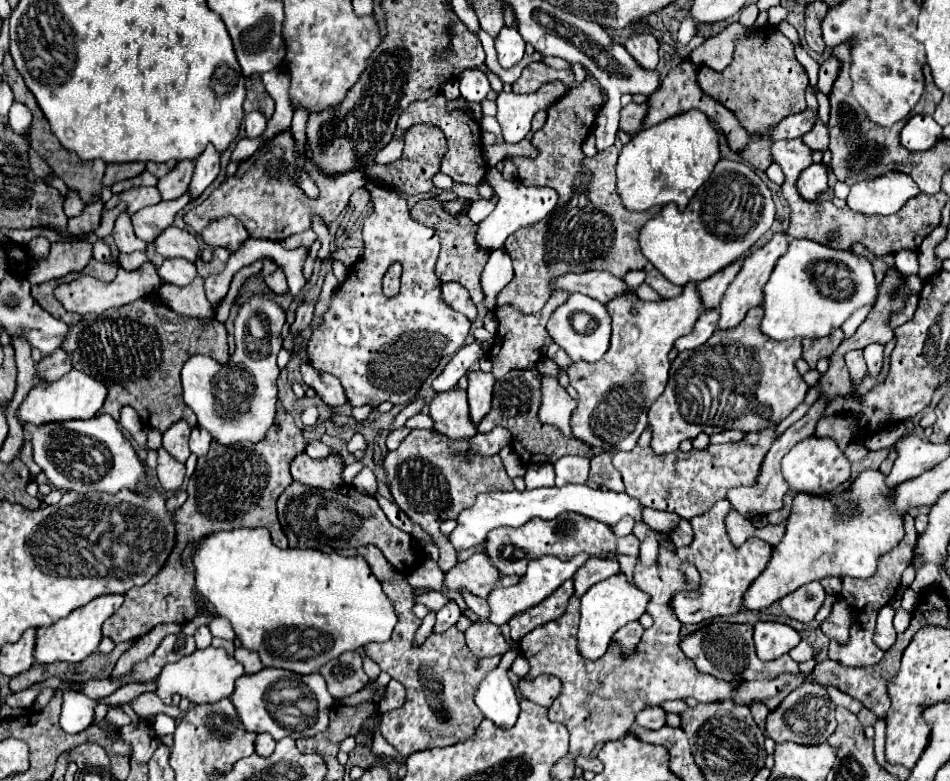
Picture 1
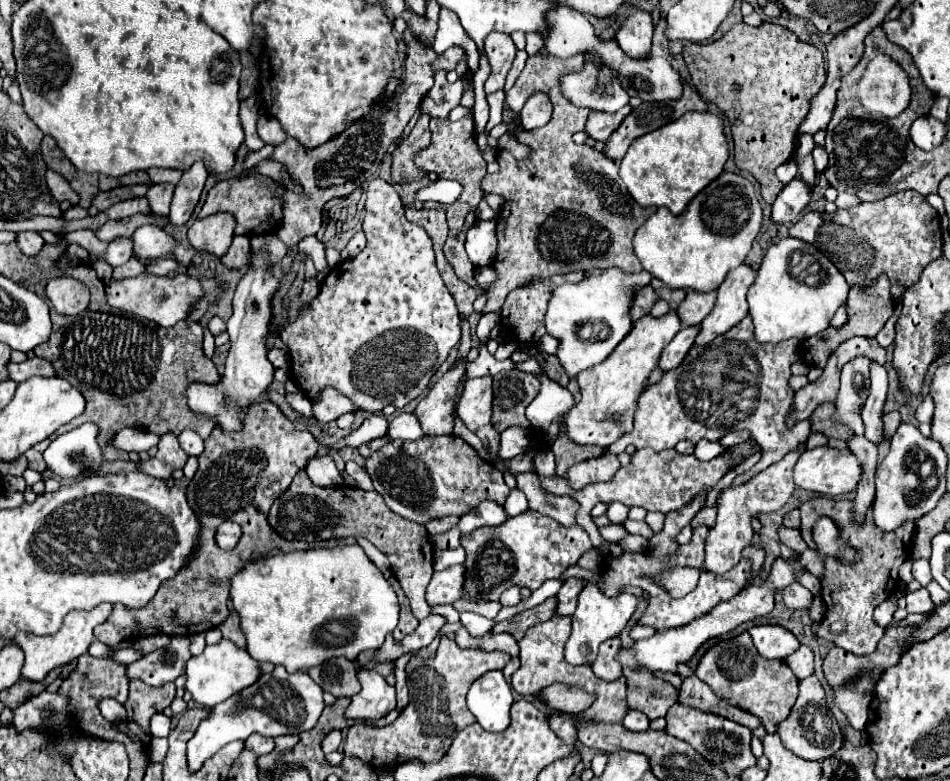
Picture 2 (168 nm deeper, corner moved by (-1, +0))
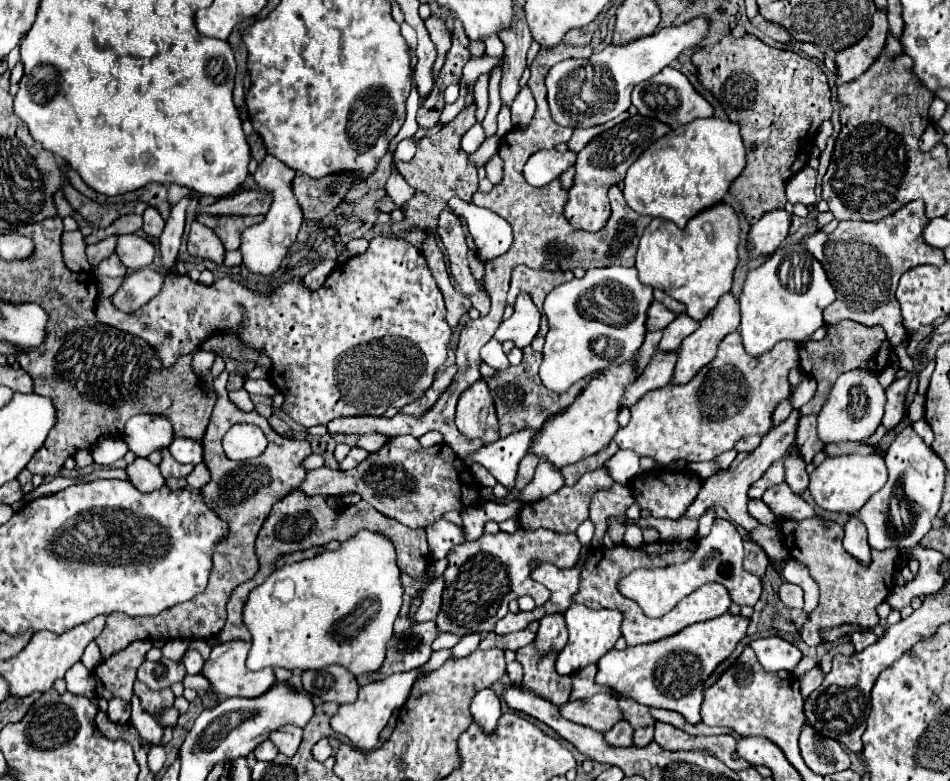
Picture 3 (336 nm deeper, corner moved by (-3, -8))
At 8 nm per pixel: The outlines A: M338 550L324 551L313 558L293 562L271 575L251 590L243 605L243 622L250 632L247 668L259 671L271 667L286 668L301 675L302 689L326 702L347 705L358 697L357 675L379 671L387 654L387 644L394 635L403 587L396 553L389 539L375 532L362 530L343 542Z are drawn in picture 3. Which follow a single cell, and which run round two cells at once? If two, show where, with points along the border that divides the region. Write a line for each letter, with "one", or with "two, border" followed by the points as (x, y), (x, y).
A: two, border (301, 675), (306, 669), (323, 669), (328, 665), (337, 664), (342, 665), (355, 676)

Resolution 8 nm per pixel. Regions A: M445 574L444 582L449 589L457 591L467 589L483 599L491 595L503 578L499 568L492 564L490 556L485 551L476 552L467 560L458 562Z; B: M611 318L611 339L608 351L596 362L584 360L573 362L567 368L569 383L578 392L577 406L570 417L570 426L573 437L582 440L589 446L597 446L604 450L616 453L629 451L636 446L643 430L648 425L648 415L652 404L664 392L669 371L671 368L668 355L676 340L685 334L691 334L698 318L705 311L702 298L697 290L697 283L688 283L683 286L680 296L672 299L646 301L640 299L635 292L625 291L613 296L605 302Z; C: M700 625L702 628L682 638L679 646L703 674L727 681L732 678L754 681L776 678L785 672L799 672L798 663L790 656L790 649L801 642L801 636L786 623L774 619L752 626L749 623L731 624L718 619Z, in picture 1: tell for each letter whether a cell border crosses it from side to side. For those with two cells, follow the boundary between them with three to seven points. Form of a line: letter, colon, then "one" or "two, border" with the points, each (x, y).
A: one
B: one
C: two, border (753, 626), (752, 640), (754, 650), (762, 660), (771, 660), (783, 653), (789, 653)

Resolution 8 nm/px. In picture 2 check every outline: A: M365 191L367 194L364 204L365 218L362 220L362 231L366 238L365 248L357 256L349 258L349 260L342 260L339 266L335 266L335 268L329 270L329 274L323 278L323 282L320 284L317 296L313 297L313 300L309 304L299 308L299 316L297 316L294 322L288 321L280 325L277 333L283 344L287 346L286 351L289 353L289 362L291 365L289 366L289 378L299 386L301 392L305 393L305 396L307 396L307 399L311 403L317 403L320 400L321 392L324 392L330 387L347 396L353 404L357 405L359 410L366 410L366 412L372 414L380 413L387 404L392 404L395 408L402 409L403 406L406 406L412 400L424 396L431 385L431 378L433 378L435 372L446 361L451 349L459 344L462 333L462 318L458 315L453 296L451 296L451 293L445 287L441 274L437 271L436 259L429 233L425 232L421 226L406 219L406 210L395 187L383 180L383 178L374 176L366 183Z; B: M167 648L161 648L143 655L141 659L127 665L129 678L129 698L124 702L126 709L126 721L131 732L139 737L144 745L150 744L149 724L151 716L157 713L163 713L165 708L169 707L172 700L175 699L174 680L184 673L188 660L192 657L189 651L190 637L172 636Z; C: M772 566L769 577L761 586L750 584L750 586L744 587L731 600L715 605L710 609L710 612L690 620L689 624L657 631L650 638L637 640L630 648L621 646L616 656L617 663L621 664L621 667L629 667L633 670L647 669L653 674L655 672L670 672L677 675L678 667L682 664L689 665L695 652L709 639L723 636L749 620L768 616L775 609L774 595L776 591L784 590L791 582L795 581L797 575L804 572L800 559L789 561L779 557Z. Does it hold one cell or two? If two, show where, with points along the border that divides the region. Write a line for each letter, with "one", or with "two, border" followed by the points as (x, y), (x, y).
A: one
B: two, border (129, 679), (141, 679), (155, 687), (169, 681), (173, 682)
C: one

